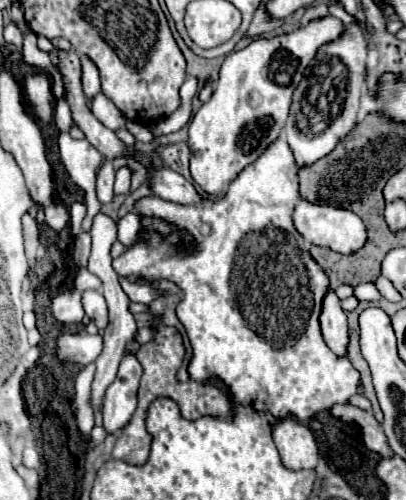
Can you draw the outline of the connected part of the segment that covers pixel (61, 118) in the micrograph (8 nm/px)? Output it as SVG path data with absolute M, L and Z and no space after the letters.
M59 99L55 105L55 123L61 131L69 131L69 127L73 125L71 121L71 111L67 109L67 105L63 105L63 101Z

